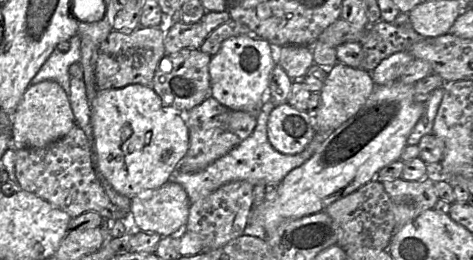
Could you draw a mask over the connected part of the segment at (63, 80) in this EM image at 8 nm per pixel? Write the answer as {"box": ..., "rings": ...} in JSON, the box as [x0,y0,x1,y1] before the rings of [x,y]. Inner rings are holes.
{"box":[32,34,81,96],"rings":[[[78,34],[69,39],[70,48],[66,52],[54,49],[39,71],[32,79],[32,84],[45,80],[57,82],[69,96],[70,93],[70,73],[69,67],[74,63],[79,63],[81,58],[81,39]]]}

